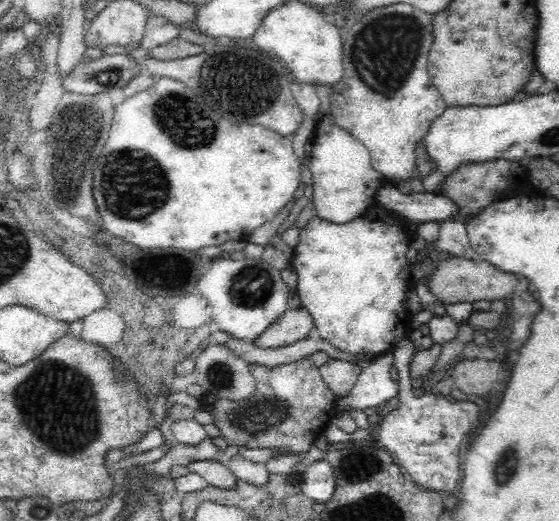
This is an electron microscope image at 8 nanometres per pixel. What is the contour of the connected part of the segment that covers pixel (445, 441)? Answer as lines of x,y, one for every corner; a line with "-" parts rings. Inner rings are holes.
414,331
408,332
403,339
398,340
392,350
394,365
398,369
400,394
396,408
381,417
378,439
387,448
395,464
398,464
418,486
428,489
429,492
447,494
457,489
459,476
462,475
459,469
461,444
465,440
465,434
477,424
479,407
471,401
457,401
453,398
447,400
439,395
425,394
419,398
413,395
410,363
415,354
417,336

